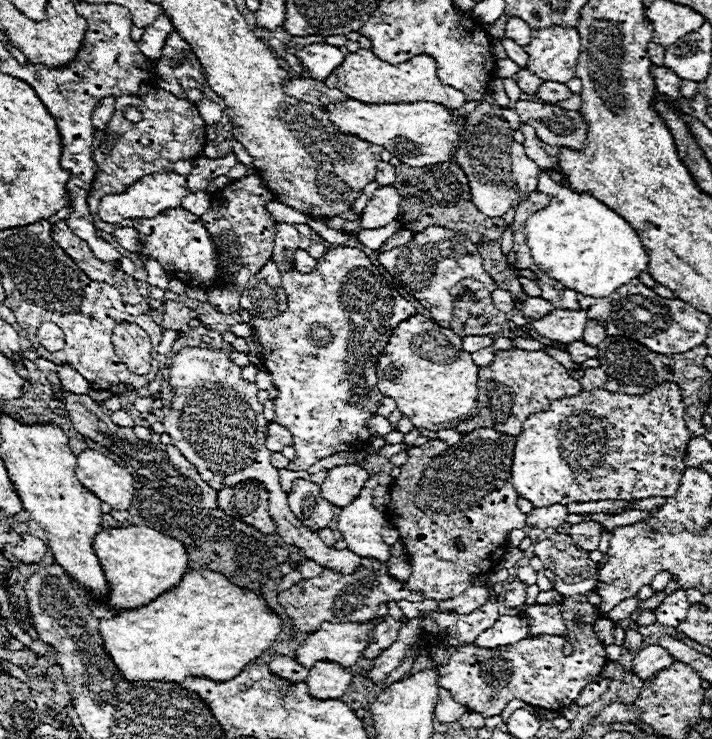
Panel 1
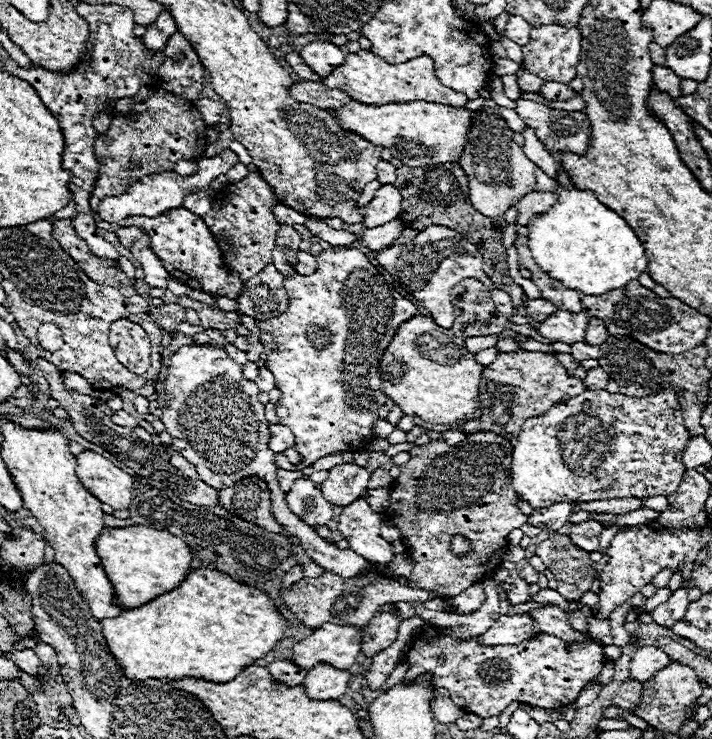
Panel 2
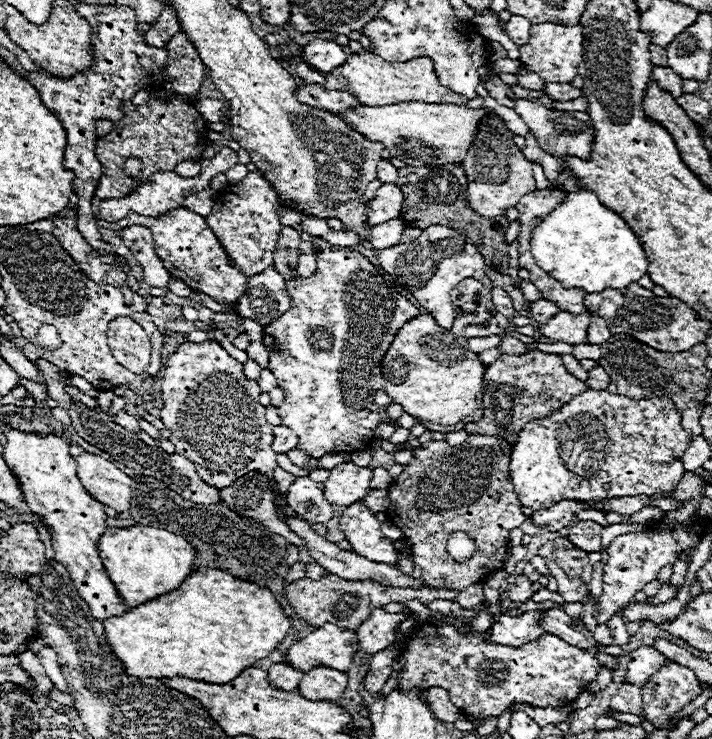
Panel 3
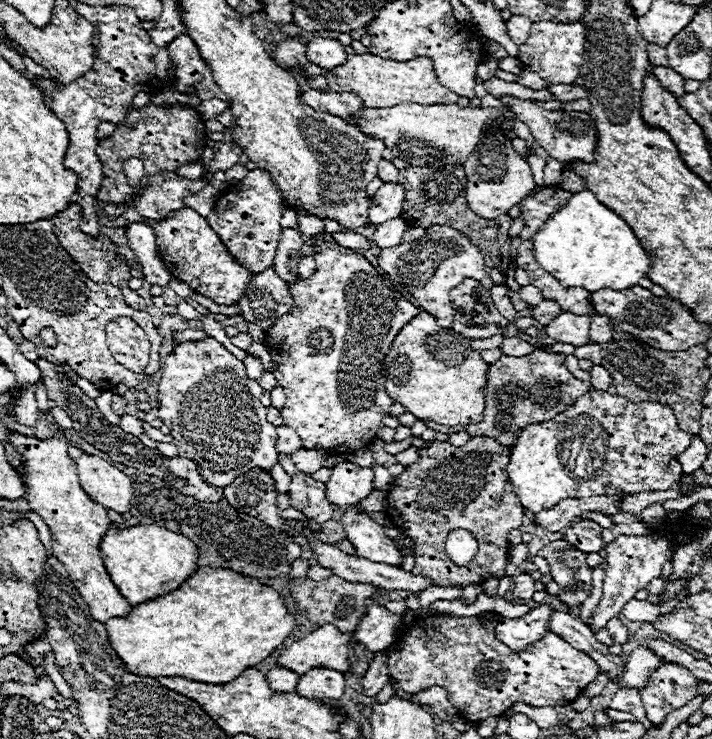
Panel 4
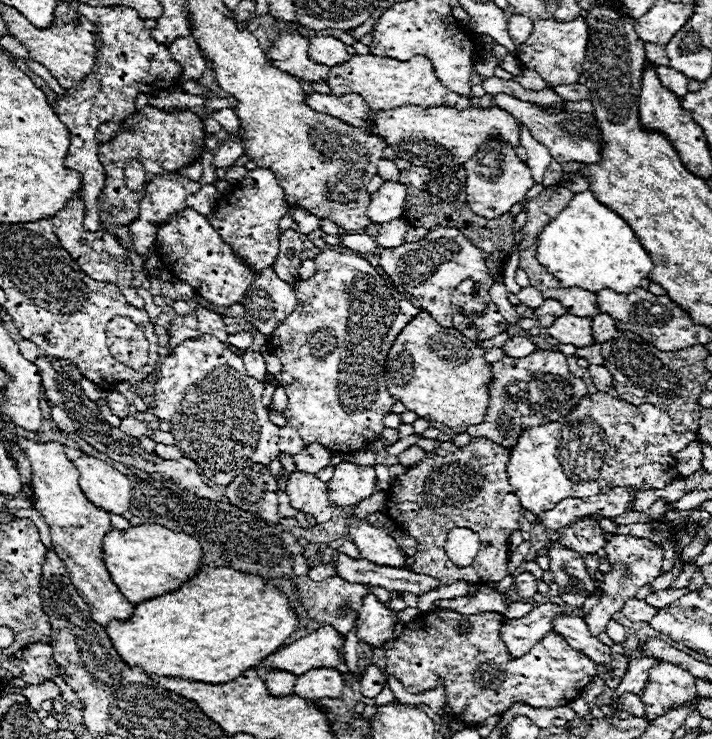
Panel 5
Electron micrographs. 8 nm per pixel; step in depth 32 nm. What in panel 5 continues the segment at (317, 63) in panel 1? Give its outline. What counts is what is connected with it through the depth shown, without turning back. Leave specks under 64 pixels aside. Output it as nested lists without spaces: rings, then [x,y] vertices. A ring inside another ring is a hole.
[[[316,36],[310,40],[310,48],[308,48],[308,56],[322,64],[322,66],[338,66],[338,62],[346,62],[346,58],[350,56],[346,52],[346,46],[332,36]]]

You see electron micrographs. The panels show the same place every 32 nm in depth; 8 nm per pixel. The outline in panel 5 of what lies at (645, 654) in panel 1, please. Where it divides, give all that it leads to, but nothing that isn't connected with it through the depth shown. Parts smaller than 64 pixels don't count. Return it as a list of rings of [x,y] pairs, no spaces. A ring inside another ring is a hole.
[[[634,650],[630,656],[628,656],[630,664],[628,664],[628,670],[622,678],[622,682],[618,684],[616,688],[616,694],[622,694],[622,692],[634,692],[634,694],[642,694],[644,686],[646,686],[646,680],[648,680],[648,672],[654,664],[658,664],[658,658],[652,658],[652,656],[642,656],[638,650]]]

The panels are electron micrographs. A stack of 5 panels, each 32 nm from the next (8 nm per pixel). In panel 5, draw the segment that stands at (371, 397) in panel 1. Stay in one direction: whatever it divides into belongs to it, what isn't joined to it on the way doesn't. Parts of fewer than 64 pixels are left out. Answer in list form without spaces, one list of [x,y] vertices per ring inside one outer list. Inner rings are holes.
[[[322,250],[316,274],[308,280],[298,280],[292,284],[292,288],[296,296],[296,308],[290,316],[278,322],[274,334],[266,342],[268,352],[282,362],[282,372],[276,374],[278,384],[288,396],[288,408],[282,414],[286,416],[288,424],[298,430],[306,446],[320,442],[332,452],[346,454],[366,450],[382,432],[384,416],[390,414],[394,404],[382,374],[386,356],[394,344],[394,338],[414,316],[420,314],[420,308],[408,302],[406,296],[394,288],[390,278],[378,274],[366,258],[352,250]]]

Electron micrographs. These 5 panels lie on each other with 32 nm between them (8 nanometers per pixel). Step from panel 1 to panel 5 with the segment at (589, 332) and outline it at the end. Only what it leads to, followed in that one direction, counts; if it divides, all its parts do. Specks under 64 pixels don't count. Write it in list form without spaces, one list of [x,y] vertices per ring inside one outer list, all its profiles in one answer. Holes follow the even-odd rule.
[[[598,314],[592,318],[592,332],[594,332],[594,340],[596,342],[608,342],[614,334],[616,334],[616,326],[614,320],[606,314]]]

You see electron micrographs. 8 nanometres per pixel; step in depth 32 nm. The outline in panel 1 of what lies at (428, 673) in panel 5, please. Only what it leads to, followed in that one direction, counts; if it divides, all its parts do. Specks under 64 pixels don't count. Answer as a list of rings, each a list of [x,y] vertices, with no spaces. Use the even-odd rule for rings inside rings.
[[[577,595],[565,597],[560,610],[566,622],[566,636],[540,634],[524,638],[522,642],[510,646],[490,650],[478,650],[474,644],[450,648],[446,642],[442,642],[442,646],[448,648],[450,654],[448,666],[438,666],[434,660],[428,658],[428,654],[424,654],[416,658],[410,672],[424,670],[426,666],[436,666],[440,672],[440,686],[450,690],[456,702],[464,704],[470,712],[482,714],[484,718],[500,714],[514,698],[524,700],[530,706],[560,712],[572,702],[576,702],[580,690],[588,682],[592,682],[606,666],[604,644],[594,634],[590,621],[586,622],[586,618],[598,620],[598,608],[589,604],[584,595]],[[576,617],[579,617],[578,624]],[[564,642],[570,642],[574,646],[572,656],[562,654]]]

